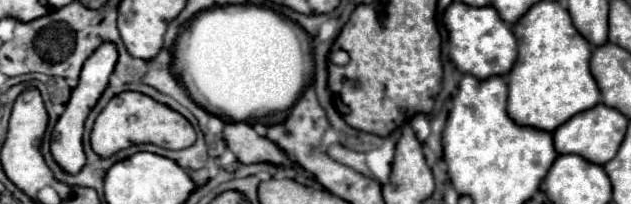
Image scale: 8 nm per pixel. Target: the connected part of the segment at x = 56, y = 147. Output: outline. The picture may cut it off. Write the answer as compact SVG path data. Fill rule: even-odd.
M113 42L101 44L89 56L89 60L83 64L83 70L81 70L81 76L79 76L79 84L71 92L71 98L69 98L69 102L65 106L65 112L61 114L59 122L55 124L53 140L51 140L51 154L57 160L57 164L69 174L77 174L85 166L85 152L83 152L83 142L81 142L81 138L83 138L83 124L85 124L91 108L97 104L99 96L103 94L103 90L107 88L109 76L111 76L115 64L117 64L117 46Z

